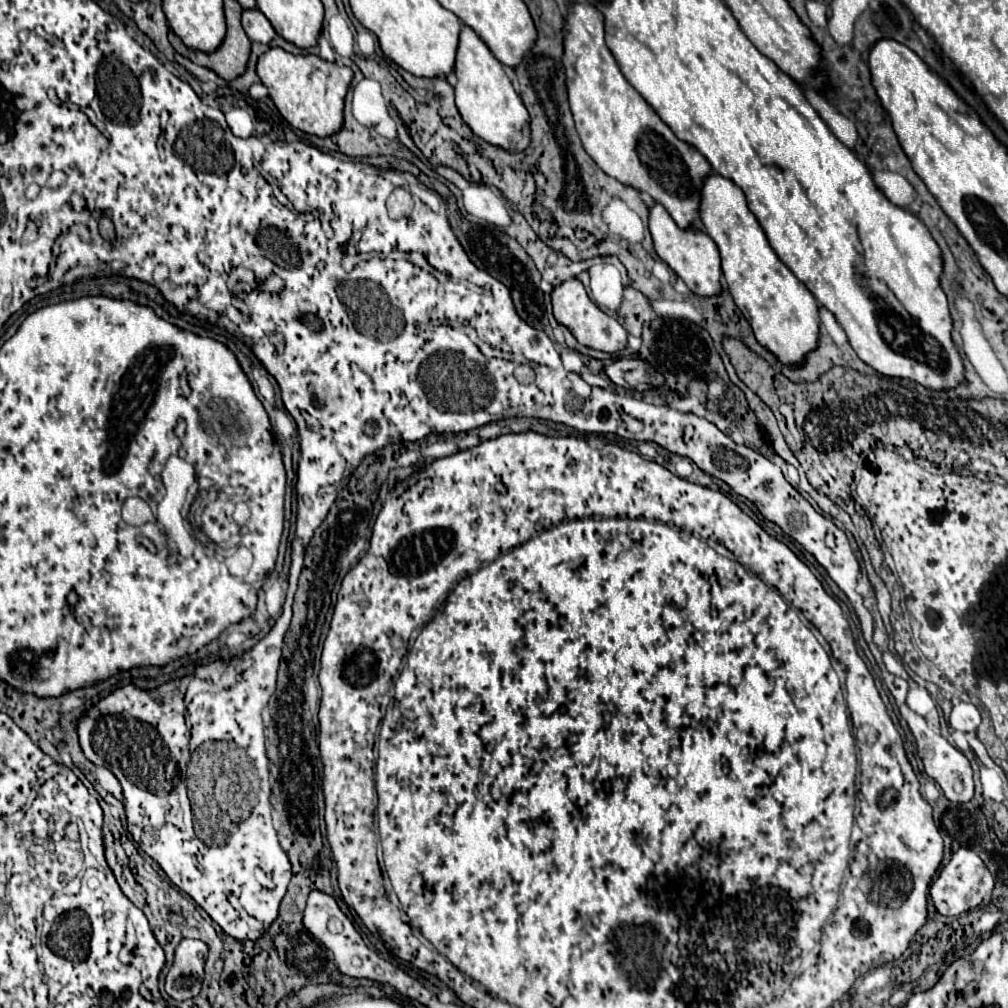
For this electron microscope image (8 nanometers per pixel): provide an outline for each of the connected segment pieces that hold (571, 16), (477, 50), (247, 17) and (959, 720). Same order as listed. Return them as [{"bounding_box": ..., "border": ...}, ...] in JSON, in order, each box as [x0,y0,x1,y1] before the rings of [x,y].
[{"bounding_box":[563,2,711,228],"border":[[[575,2],[567,8],[567,18],[563,22],[565,38],[563,38],[563,66],[565,66],[565,84],[569,108],[575,120],[575,128],[583,142],[587,154],[595,160],[595,164],[617,178],[619,182],[633,186],[637,190],[649,192],[649,196],[663,204],[669,216],[675,220],[679,228],[689,228],[699,222],[699,202],[701,188],[707,174],[711,174],[711,166],[705,156],[693,148],[691,144],[679,140],[675,132],[657,116],[657,112],[645,102],[645,98],[625,80],[621,74],[613,54],[609,52],[603,40],[603,14],[583,2]]]},{"bounding_box":[455,26,529,152],"border":[[[465,26],[459,34],[459,46],[455,56],[455,104],[467,122],[467,126],[489,144],[517,152],[529,144],[529,114],[519,94],[515,92],[503,64],[493,56],[489,46],[475,34],[473,28]]]},{"bounding_box":[243,10,275,44],"border":[[[245,10],[243,12],[243,28],[247,32],[247,36],[253,40],[253,42],[261,42],[261,44],[269,44],[275,36],[275,30],[271,26],[271,22],[265,18],[263,12],[259,10]]]},{"bounding_box":[949,702,981,732],"border":[[[953,702],[953,710],[949,714],[949,724],[961,732],[975,732],[981,724],[979,710],[969,702]]]}]

